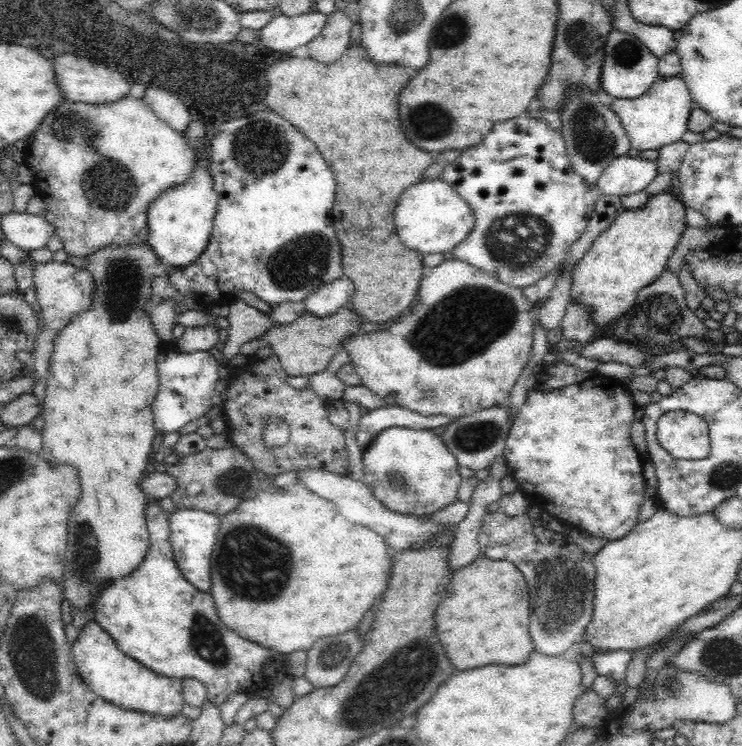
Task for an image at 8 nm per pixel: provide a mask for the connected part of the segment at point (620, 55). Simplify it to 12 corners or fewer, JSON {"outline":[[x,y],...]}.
{"outline":[[612,30],[600,85],[638,98],[661,78],[659,58],[636,36]]}

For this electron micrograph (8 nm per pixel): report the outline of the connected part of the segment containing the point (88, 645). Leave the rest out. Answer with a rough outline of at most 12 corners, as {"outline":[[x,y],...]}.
{"outline":[[96,621],[71,645],[92,692],[174,718],[182,683],[124,654]]}

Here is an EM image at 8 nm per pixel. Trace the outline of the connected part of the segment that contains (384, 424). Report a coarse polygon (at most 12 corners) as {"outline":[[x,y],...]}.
{"outline":[[407,408],[368,410],[357,426],[365,449],[379,432],[392,427],[430,430],[455,417],[424,416]]}

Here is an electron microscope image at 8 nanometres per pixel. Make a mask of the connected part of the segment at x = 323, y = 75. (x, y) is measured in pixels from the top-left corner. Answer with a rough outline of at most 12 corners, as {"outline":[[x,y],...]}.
{"outline":[[360,44],[272,62],[266,108],[336,176],[352,310],[383,323],[427,270],[394,208],[432,156],[406,140],[413,72]]}

